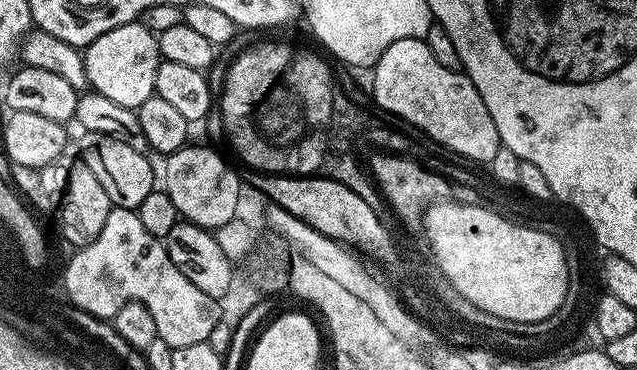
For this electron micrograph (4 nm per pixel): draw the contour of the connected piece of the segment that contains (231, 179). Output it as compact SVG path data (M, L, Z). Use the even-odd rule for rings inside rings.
M187 145L165 156L164 163L164 190L168 197L172 197L172 205L176 205L179 216L185 222L207 229L217 229L225 223L231 223L239 214L238 202L242 199L243 180L212 148Z

